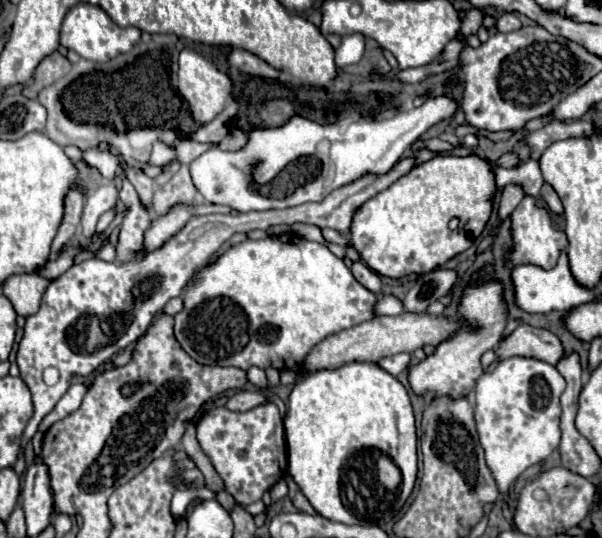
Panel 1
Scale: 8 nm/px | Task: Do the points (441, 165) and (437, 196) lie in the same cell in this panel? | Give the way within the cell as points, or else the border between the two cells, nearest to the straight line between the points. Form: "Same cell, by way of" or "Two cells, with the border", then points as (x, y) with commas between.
Same cell, by way of (443, 181)

